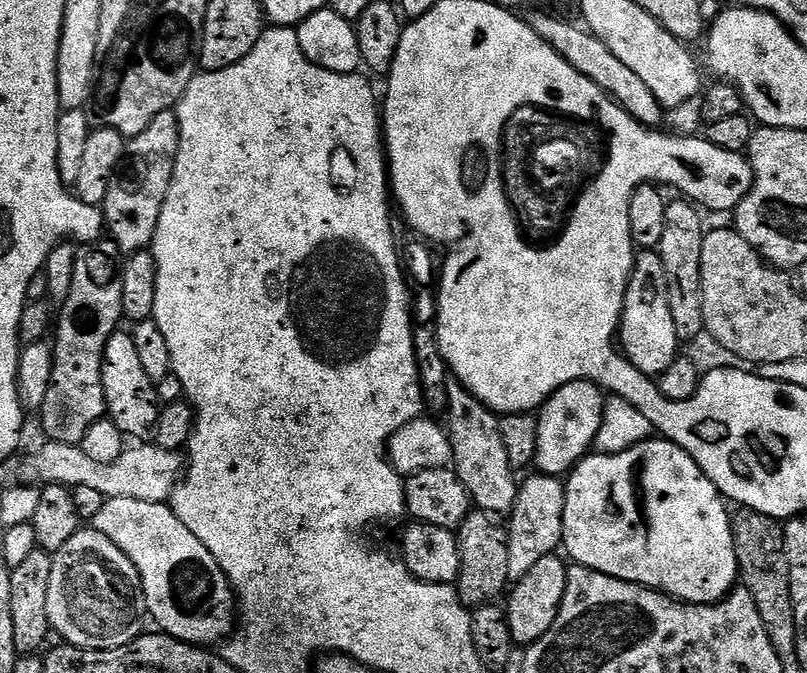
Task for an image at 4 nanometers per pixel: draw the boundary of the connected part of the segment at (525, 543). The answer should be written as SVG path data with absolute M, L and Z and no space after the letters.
M535 475L517 487L516 501L506 524L510 554L506 570L508 579L512 582L530 574L530 569L541 558L553 555L564 543L565 481L555 476Z

